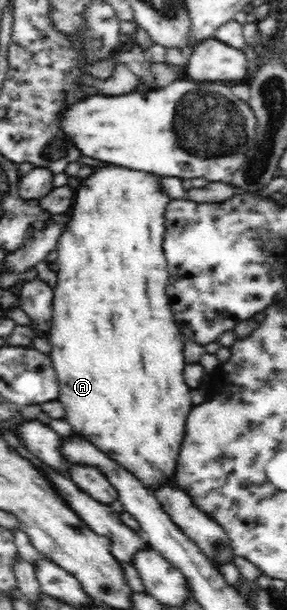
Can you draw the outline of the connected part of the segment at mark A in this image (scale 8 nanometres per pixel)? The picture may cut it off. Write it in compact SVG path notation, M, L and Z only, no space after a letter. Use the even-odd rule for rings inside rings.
M106 162L104 166L96 166L90 178L82 180L78 194L74 198L74 210L70 212L70 220L64 226L64 232L62 232L62 236L58 237L55 245L55 250L58 252L56 260L58 270L55 287L53 288L53 314L51 315L51 326L48 332L50 341L52 341L52 350L48 355L58 377L60 387L58 401L63 405L64 412L66 412L64 418L76 428L74 430L76 434L82 434L90 444L96 444L98 450L102 450L110 458L118 460L118 464L128 468L134 476L140 478L142 485L148 487L151 493L153 493L153 485L162 483L167 475L169 478L175 476L179 446L182 444L185 434L187 414L193 407L190 399L191 388L184 384L184 374L182 374L182 368L186 366L184 354L182 354L184 340L182 340L180 329L176 326L177 322L174 320L173 310L169 307L169 269L163 249L166 230L165 212L169 202L170 198L164 192L158 174L130 170L130 168L122 168L122 166Z

